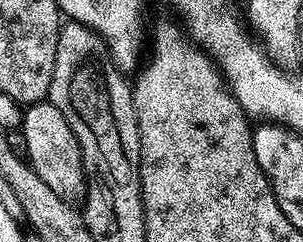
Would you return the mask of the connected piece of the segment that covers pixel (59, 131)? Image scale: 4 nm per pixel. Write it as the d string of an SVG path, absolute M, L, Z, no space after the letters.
M49 100L36 101L25 106L21 130L26 144L24 156L36 175L40 175L40 179L44 179L44 183L48 183L56 195L71 203L81 202L86 196L86 172L80 143L72 127L68 127L68 119L64 119L64 115L60 115L58 108L51 105Z

